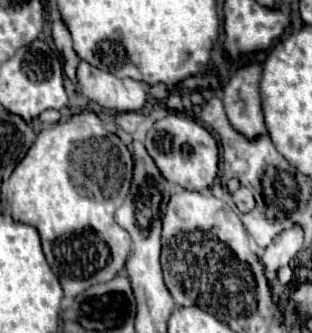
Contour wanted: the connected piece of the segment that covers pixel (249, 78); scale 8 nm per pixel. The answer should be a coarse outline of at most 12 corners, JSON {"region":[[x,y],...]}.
{"region":[[239,67],[223,87],[231,125],[263,135],[261,67]]}

